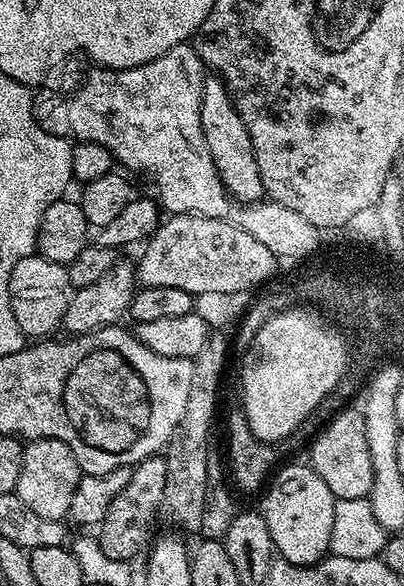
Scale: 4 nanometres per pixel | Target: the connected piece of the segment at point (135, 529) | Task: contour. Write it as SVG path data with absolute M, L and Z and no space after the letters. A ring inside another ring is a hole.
M156 456L141 460L131 471L129 484L117 494L113 504L109 504L109 512L105 512L105 520L97 527L97 539L102 552L120 564L126 564L130 558L142 555L152 541L151 525L161 514L163 497L165 496L166 457Z

